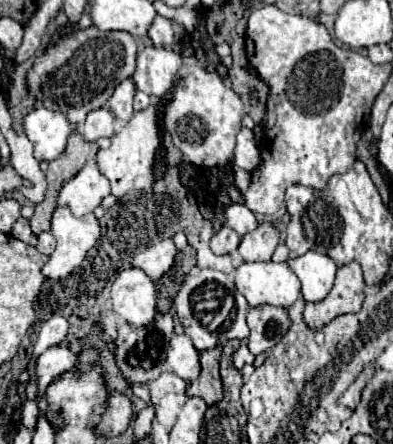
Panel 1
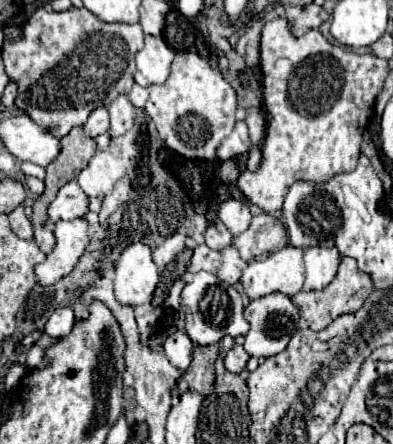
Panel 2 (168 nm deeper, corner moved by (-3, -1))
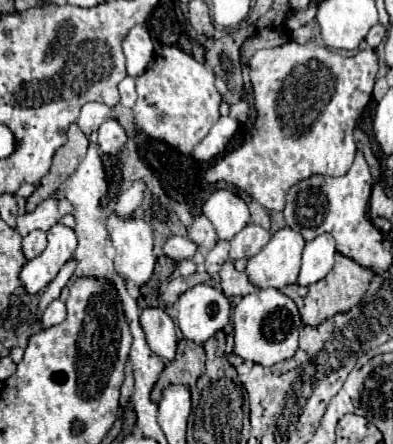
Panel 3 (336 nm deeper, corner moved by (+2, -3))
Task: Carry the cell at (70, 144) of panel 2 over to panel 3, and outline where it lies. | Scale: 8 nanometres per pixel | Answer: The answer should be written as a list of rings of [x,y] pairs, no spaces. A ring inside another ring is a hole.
[[[72,124],[68,128],[68,142],[54,152],[50,172],[38,182],[36,192],[28,198],[26,202],[28,212],[32,212],[42,200],[50,198],[60,188],[60,184],[74,174],[76,166],[86,156],[86,150],[88,150],[88,138],[82,134],[82,130],[76,124]]]

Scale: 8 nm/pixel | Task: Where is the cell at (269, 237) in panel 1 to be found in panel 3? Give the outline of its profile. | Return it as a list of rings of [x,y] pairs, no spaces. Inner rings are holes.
[[[246,224],[246,228],[242,228],[230,240],[230,258],[232,260],[252,258],[270,242],[270,238],[272,238],[270,230],[256,224]]]

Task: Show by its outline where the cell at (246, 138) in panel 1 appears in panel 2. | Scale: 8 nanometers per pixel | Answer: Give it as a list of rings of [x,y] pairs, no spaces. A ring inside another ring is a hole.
[[[237,122],[233,132],[219,144],[217,150],[217,158],[219,160],[231,160],[231,158],[239,158],[249,154],[249,150],[253,148],[251,140],[249,140],[249,132],[247,132],[247,124],[245,122]]]

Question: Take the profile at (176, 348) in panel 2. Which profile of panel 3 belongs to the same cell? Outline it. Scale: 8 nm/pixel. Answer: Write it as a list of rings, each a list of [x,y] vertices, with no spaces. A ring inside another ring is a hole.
[[[146,308],[142,312],[142,328],[146,332],[146,340],[152,352],[166,362],[174,360],[178,350],[178,338],[172,318],[162,308]]]

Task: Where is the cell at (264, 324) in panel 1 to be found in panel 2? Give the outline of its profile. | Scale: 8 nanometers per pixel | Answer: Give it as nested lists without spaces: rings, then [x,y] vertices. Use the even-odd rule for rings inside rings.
[[[275,292],[275,294],[267,294],[263,298],[251,300],[249,306],[245,308],[245,320],[249,320],[251,328],[245,334],[243,348],[247,350],[249,356],[269,358],[269,356],[275,356],[287,348],[291,336],[295,334],[295,326],[299,322],[299,308],[291,302],[291,298],[287,294]]]

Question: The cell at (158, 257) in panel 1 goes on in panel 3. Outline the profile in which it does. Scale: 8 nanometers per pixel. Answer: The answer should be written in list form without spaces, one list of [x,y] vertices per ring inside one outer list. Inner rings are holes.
[[[170,236],[164,244],[164,254],[172,260],[186,260],[192,258],[196,252],[196,244],[190,238],[182,238],[182,236]]]

